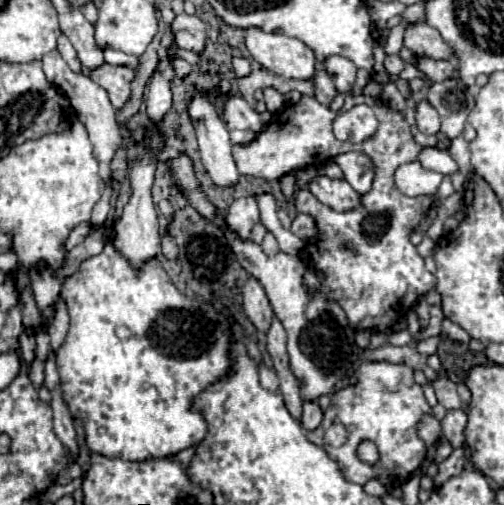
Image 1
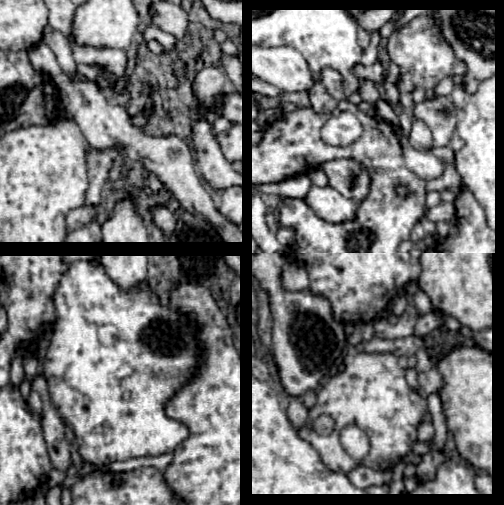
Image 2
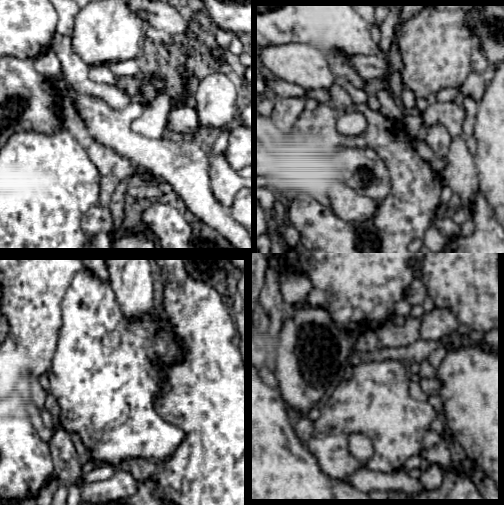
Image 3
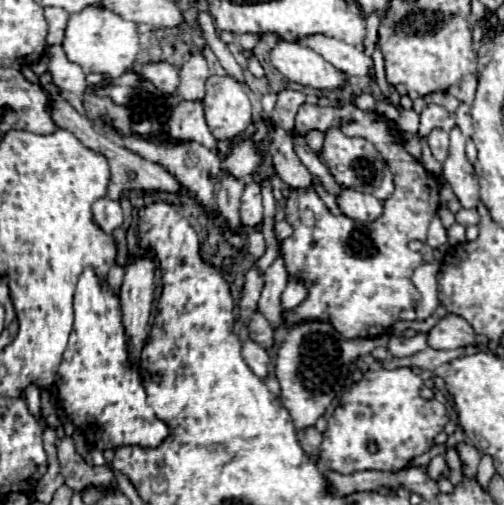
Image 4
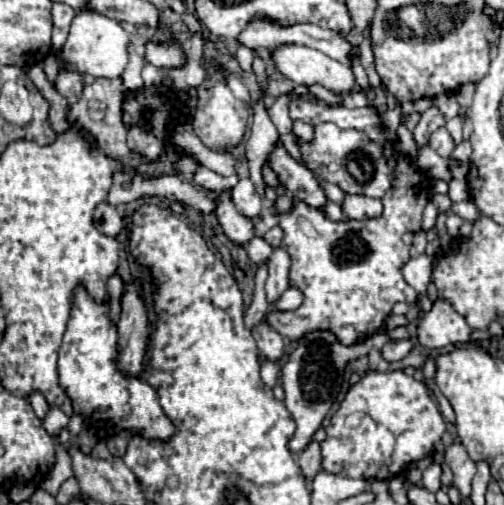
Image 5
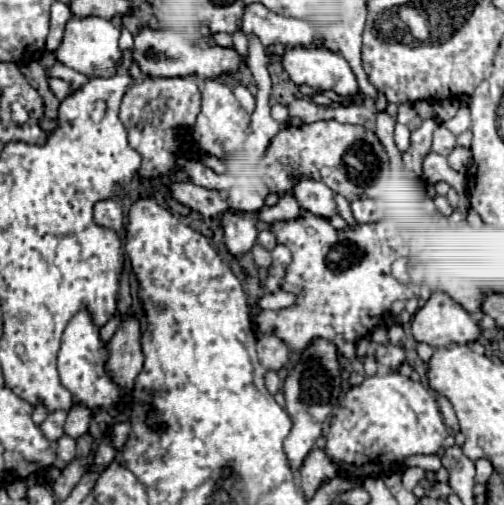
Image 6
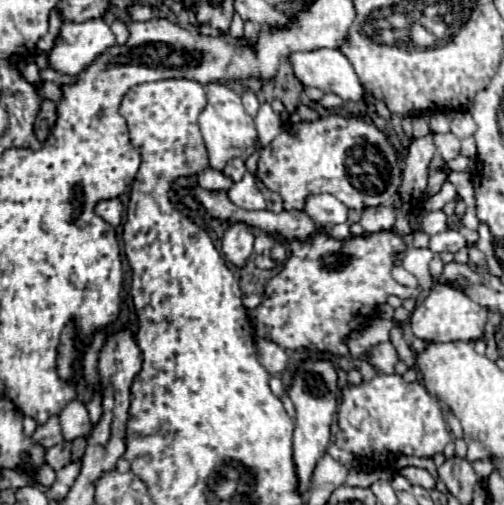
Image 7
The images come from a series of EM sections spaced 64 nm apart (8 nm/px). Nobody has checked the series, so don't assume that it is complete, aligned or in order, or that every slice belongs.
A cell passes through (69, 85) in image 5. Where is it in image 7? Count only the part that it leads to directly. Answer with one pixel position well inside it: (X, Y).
(50, 91)

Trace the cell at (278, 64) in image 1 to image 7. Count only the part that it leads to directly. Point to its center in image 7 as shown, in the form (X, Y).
(330, 71)

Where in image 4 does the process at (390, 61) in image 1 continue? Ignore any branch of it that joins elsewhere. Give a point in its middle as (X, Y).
(349, 59)

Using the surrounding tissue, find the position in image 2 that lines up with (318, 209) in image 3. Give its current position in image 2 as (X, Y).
(304, 212)

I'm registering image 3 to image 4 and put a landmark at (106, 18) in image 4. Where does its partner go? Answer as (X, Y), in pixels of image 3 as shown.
(107, 14)

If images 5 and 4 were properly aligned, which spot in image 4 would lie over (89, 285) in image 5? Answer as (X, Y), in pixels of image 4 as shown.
(93, 282)

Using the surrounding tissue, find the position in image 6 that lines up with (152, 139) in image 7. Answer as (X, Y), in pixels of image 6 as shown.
(149, 141)

